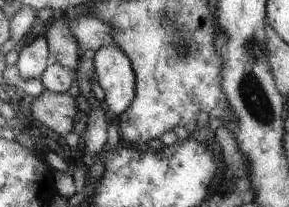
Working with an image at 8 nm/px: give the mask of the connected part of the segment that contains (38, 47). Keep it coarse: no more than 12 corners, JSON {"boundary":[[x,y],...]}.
{"boundary":[[46,36],[20,51],[23,80],[41,79],[52,63]]}

